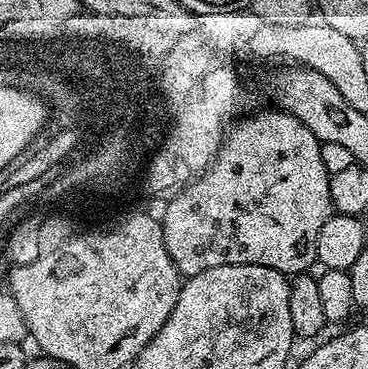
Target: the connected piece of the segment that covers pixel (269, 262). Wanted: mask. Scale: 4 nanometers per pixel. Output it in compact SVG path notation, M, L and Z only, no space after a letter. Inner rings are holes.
M270 110L259 111L256 115L249 116L248 119L241 120L242 118L240 118L224 134L223 144L220 145L219 152L215 154L214 161L207 166L206 171L199 178L191 180L183 190L176 191L166 200L165 206L167 208L164 209L163 215L161 214L163 240L165 241L165 249L169 253L173 265L179 270L180 276L190 277L205 269L213 269L217 265L265 265L269 269L277 269L283 275L294 277L310 272L311 266L316 266L315 242L322 225L333 214L331 190L329 189L331 177L327 174L325 165L321 165L320 142L309 128L300 119L289 114L288 111Z

